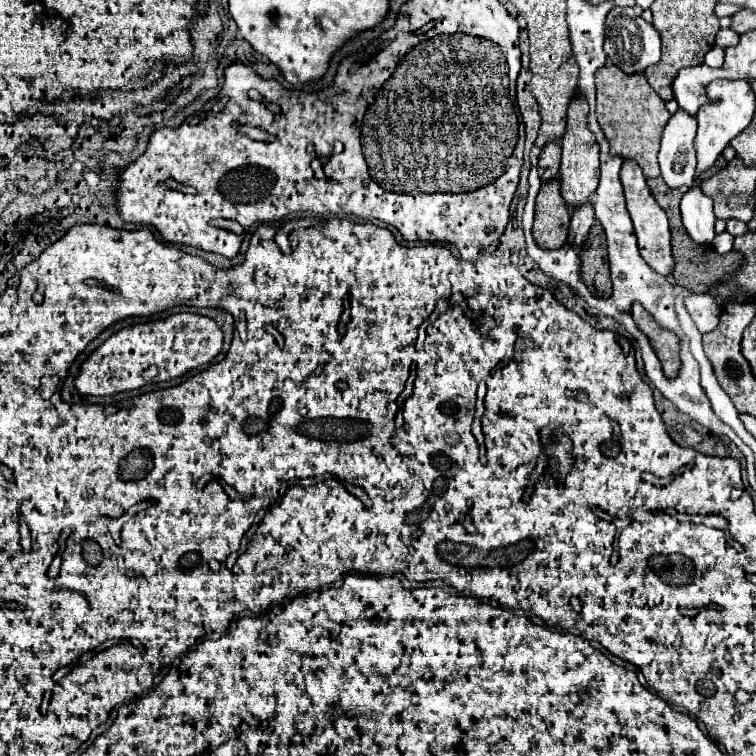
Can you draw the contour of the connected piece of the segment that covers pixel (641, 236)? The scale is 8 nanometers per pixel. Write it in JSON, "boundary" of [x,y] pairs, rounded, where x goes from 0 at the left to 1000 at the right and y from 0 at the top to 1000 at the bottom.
{"boundary":[[[836,209],[825,212],[823,225],[820,225],[820,238],[823,238],[825,254],[828,254],[828,270],[831,270],[831,280],[836,286],[836,294],[839,294],[847,336],[862,357],[884,365],[892,354],[892,339],[889,339],[889,328],[886,328],[886,302],[884,302],[881,280],[865,265],[862,254],[854,246],[854,235],[849,230],[849,222],[844,222],[844,217]]]}

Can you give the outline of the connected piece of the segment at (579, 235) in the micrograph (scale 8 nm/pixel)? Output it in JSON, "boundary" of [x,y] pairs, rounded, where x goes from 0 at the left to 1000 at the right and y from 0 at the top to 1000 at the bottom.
{"boundary":[[[775,267],[757,280],[754,291],[754,307],[751,307],[751,323],[754,325],[767,325],[786,294],[786,272],[783,267]]]}

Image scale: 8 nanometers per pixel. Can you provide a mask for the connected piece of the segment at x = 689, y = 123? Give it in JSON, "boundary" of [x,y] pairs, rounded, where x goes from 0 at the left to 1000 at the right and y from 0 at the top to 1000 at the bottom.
{"boundary":[[[897,143],[886,153],[876,177],[873,196],[873,225],[876,235],[886,249],[915,246],[921,230],[921,198],[918,184],[922,173],[922,159],[918,152]]]}

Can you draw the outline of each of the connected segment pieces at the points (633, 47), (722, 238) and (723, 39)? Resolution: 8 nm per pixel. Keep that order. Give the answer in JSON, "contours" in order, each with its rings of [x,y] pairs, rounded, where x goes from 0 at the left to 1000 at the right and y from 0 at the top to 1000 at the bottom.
{"contours":[[[[810,11],[802,24],[802,56],[799,56],[802,74],[817,90],[823,90],[831,101],[841,95],[852,95],[857,87],[873,79],[873,48],[862,32],[852,29],[847,21],[839,19],[836,11]]],[[[955,307],[955,310],[950,310],[950,312],[944,315],[942,325],[944,325],[944,331],[947,331],[950,336],[960,336],[960,333],[966,333],[966,331],[971,328],[971,312],[963,310],[963,307]]],[[[963,37],[963,40],[952,40],[950,48],[947,48],[947,61],[950,61],[950,63],[971,61],[971,58],[976,58],[976,50],[979,50],[979,45],[971,42],[968,37]]]]}

